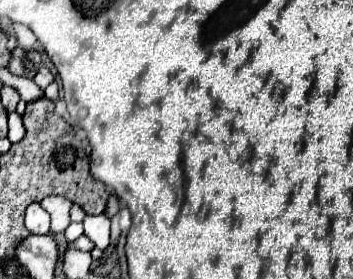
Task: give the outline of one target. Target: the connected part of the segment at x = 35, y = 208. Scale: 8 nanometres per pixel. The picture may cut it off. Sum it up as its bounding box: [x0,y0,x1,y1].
[25,202,49,234]

